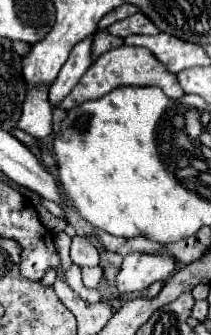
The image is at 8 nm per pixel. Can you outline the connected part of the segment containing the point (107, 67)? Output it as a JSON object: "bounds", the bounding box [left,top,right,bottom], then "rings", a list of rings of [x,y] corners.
{"bounds":[61,46,183,110],"rings":[[[121,46],[115,50],[109,50],[99,56],[97,62],[89,66],[89,70],[83,74],[79,84],[71,90],[71,94],[61,102],[61,108],[71,110],[87,100],[97,100],[105,96],[107,92],[119,88],[119,86],[159,86],[169,98],[181,98],[183,90],[177,82],[177,76],[171,74],[165,64],[161,64],[147,48],[137,48],[137,46]]]}

